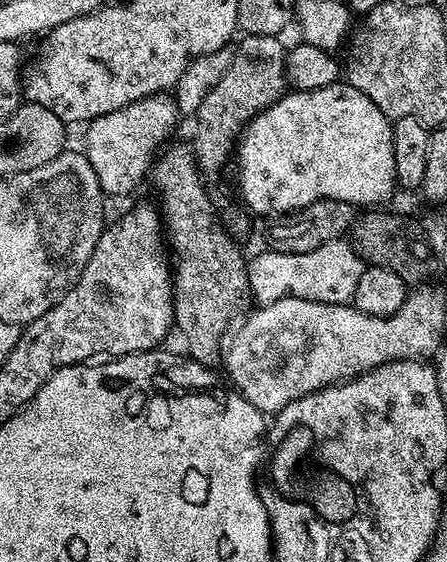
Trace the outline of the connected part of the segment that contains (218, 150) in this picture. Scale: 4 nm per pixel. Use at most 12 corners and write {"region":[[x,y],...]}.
{"region":[[247,34],[204,96],[192,149],[231,165],[246,124],[287,93],[282,38]]}

